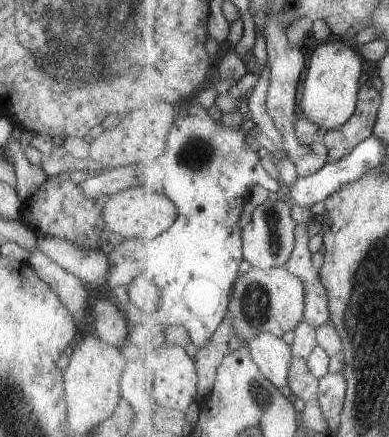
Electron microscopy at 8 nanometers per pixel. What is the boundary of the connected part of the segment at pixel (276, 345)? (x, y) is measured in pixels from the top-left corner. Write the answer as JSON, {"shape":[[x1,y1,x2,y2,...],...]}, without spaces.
{"shape":[[272,332,252,338,248,344,264,374,280,388,290,385,294,352,291,344]]}

